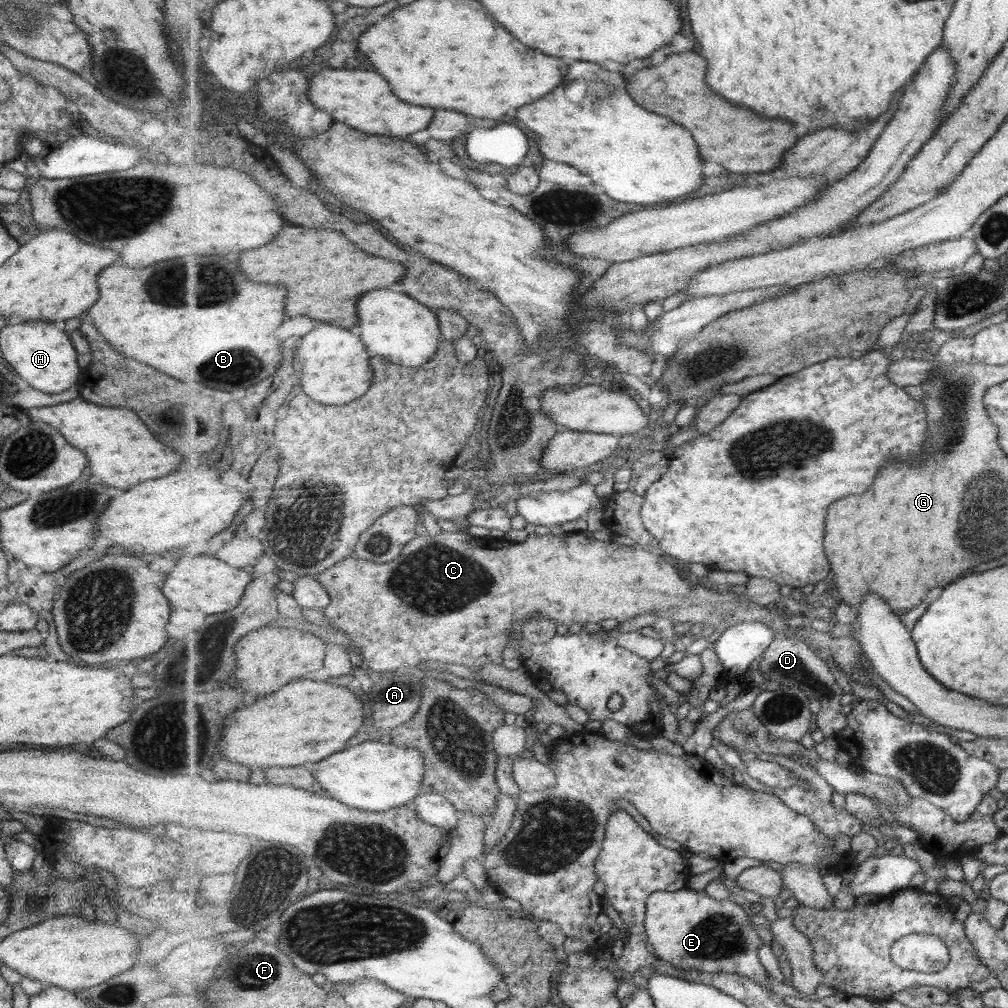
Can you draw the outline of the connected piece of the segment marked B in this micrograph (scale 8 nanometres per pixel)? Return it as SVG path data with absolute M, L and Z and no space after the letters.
M189 256L189 258L175 258L175 260L163 260L153 266L141 268L141 270L127 270L121 266L107 266L97 272L97 288L99 288L99 298L95 304L87 310L87 316L91 318L95 330L109 342L119 354L127 356L141 364L147 364L150 368L161 370L162 374L169 374L171 378L179 382L201 382L205 386L211 386L216 390L233 392L251 388L253 384L273 376L283 362L283 349L279 338L275 336L275 330L283 324L285 316L285 298L287 298L287 288L285 286L269 286L269 284L255 284L249 282L247 276L241 272L235 260L227 260L221 256Z

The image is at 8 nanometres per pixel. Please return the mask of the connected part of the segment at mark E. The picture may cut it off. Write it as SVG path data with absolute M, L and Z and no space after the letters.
M689 888L679 891L657 891L648 898L646 930L648 939L654 947L657 959L670 962L674 967L684 971L703 971L710 973L741 974L749 980L761 984L771 991L768 984L769 973L759 960L759 946L763 944L751 923L751 916L746 906L739 906L731 900L713 900L705 890L695 891Z

